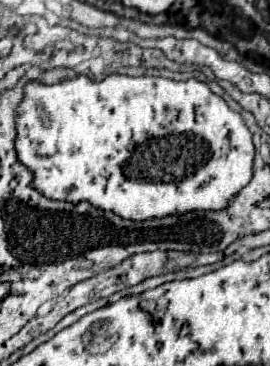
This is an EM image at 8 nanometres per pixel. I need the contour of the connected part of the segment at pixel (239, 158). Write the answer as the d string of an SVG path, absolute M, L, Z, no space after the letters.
M112 74L104 78L102 82L92 82L86 76L78 76L74 80L58 82L56 86L44 86L38 82L30 82L24 88L24 100L18 106L18 120L16 120L16 152L18 160L28 166L34 172L34 188L38 188L46 198L50 200L66 200L66 202L90 202L92 206L100 210L110 210L118 214L124 220L152 220L162 216L180 216L186 212L202 212L202 210L222 210L226 208L234 196L252 180L252 164L254 164L254 144L252 134L246 128L242 116L216 94L210 92L210 88L204 82L198 80L186 80L186 82L174 82L162 76L122 76Z

